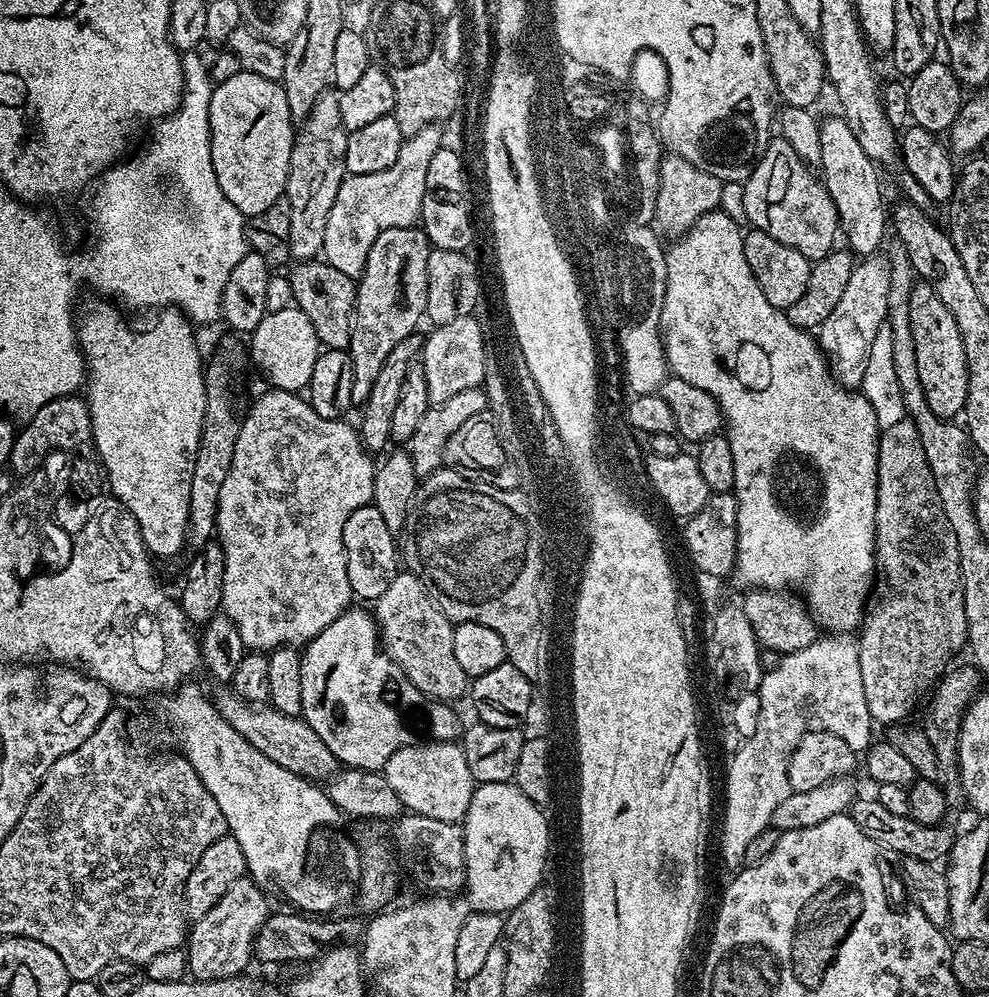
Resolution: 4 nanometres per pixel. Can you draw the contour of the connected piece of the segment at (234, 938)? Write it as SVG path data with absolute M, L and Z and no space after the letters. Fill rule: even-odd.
M250 878L234 882L202 918L198 918L186 936L186 951L190 961L190 972L197 981L225 980L241 975L248 963L253 963L252 947L258 930L270 915L265 889Z

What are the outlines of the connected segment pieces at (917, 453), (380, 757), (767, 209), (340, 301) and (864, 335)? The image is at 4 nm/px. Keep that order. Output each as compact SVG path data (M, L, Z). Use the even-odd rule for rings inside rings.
M907 418L880 433L876 566L879 575L884 575L889 592L888 597L876 609L873 607L862 621L858 632L858 666L862 670L862 690L866 694L866 706L870 706L873 721L877 725L891 726L909 719L908 714L915 706L916 699L928 687L931 689L941 675L940 667L951 658L952 652L958 651L960 647L963 649L968 642L958 538L954 538L954 530L950 530L950 522L946 522L934 474L930 474L930 462L926 462L926 450L922 450L918 430L914 422Z
M360 606L349 607L347 612L330 622L322 634L303 645L302 698L304 711L302 718L330 746L330 754L341 765L361 768L364 772L380 772L386 766L390 754L406 746L417 743L421 738L432 742L456 742L462 736L460 716L448 702L426 702L423 692L408 681L408 675L382 647L375 615L363 612Z
M783 138L769 139L768 147L747 173L743 186L746 218L752 228L778 238L782 246L798 250L798 254L813 262L826 258L837 247L840 219L834 202L824 188L823 179L805 164L790 142Z
M323 258L302 260L292 265L292 272L289 271L287 277L292 287L294 304L310 318L324 348L347 349L356 311L357 281L347 277L341 269L334 269Z
M887 255L865 256L853 267L850 282L838 306L830 310L826 322L818 329L820 351L830 361L833 376L844 387L859 389L866 374L866 362L870 358L870 346L878 338L878 330L885 327L888 319L888 295L890 294L890 260Z

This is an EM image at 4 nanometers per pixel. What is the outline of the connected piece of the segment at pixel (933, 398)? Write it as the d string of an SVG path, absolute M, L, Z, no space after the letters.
M923 282L913 283L908 309L910 310L910 334L914 334L914 354L918 354L918 378L922 382L926 402L930 410L934 410L934 414L942 417L943 420L959 417L963 413L968 393L968 363L966 350L962 350L962 334L958 334L958 322L954 322L954 314L946 310L942 298L938 298L938 294L934 294L934 290Z

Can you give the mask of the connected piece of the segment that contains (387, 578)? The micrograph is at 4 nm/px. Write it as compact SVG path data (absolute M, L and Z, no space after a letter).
M370 503L354 510L350 518L346 518L344 531L346 546L346 574L350 574L350 586L353 597L357 601L375 602L394 582L398 571L398 540L386 526L386 518L378 514L375 504Z

